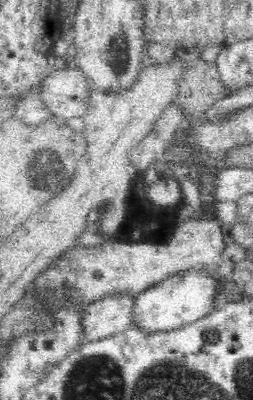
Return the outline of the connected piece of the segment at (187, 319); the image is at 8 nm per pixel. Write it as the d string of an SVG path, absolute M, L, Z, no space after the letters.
M194 268L182 271L168 279L140 292L135 297L134 324L144 330L158 331L179 328L206 317L217 306L217 298L229 286L228 278L220 278L220 273L209 268Z

